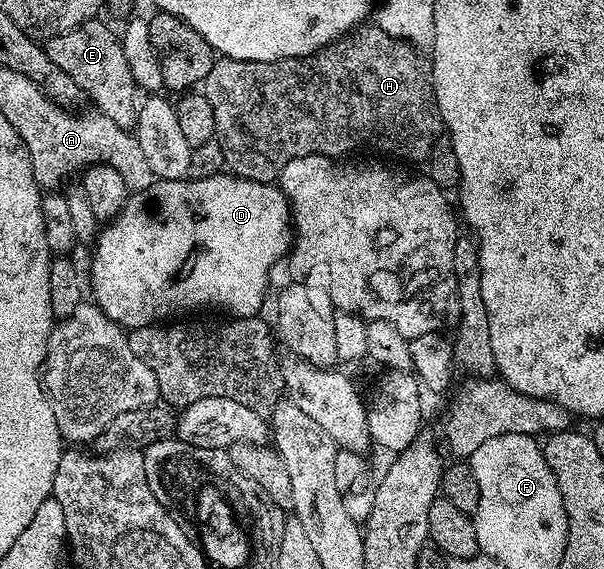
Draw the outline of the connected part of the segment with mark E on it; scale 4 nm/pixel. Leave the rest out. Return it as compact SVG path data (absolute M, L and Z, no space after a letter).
M93 18L87 20L86 23L78 25L74 30L64 32L61 36L50 38L44 45L44 53L50 58L50 62L54 62L66 74L70 74L70 78L74 78L74 82L79 86L81 93L85 97L89 96L93 100L95 111L101 112L106 118L110 118L110 122L118 122L118 126L132 130L135 129L138 111L138 89L134 82L134 74L130 74L130 66L126 62L126 54L120 45L121 37L116 36L104 24L99 24L99 19Z

